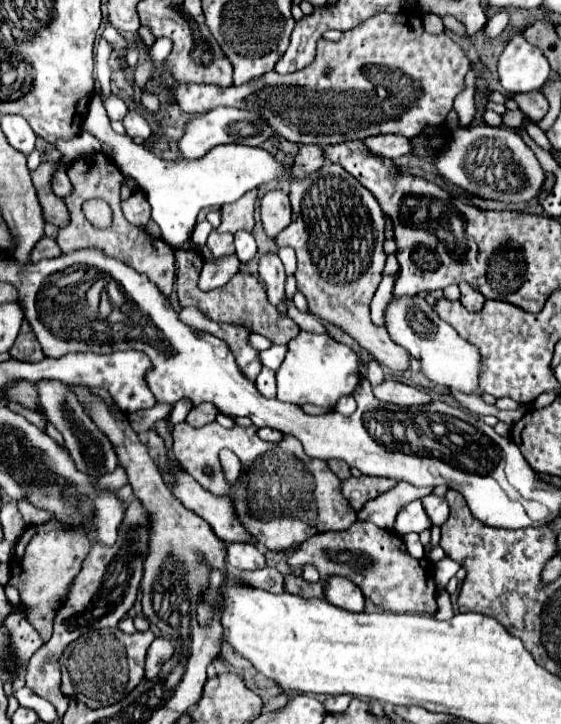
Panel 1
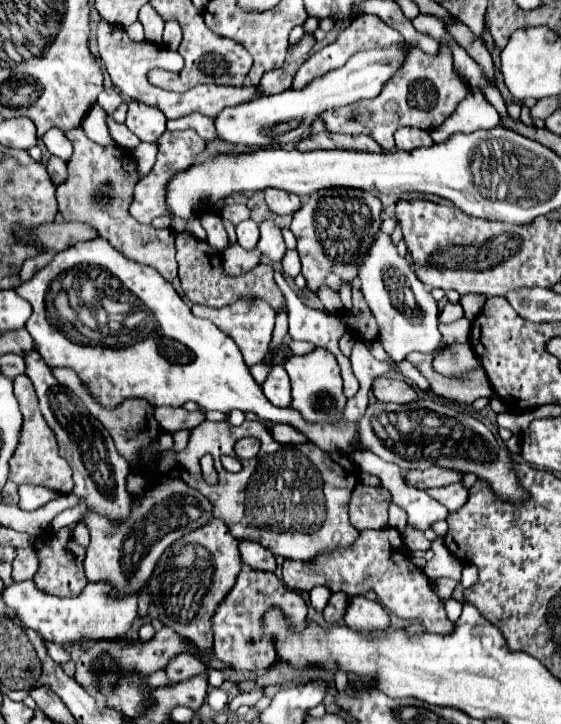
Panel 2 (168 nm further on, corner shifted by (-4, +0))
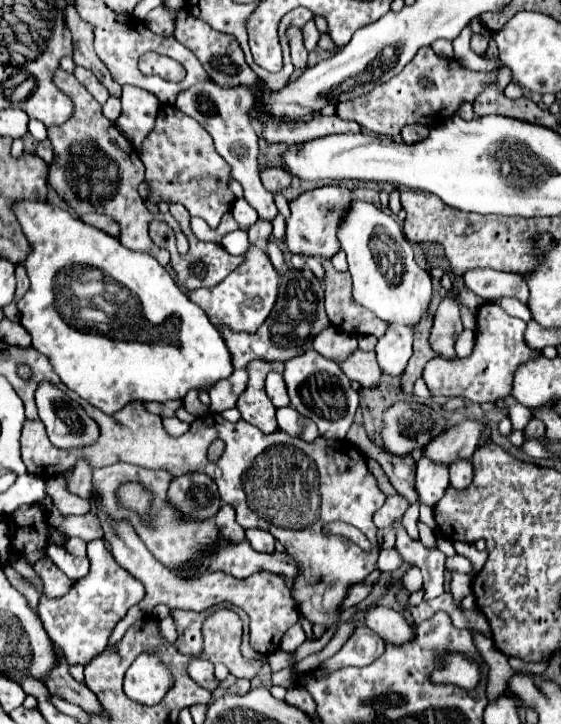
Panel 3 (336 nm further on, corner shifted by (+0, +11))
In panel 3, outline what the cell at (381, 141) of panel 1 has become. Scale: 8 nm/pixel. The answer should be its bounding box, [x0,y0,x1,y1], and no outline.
[401,124,429,144]

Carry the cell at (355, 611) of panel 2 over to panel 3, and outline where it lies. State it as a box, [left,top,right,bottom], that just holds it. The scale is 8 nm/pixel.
[365,606,415,644]

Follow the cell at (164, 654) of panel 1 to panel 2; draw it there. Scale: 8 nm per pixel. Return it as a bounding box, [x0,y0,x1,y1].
[165,653,207,681]

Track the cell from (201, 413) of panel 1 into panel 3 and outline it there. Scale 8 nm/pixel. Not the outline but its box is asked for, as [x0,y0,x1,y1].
[145,400,181,416]

